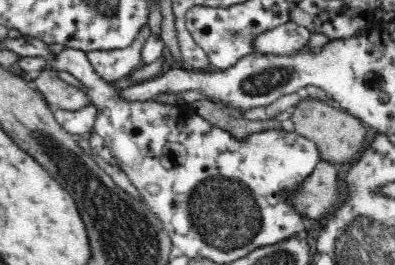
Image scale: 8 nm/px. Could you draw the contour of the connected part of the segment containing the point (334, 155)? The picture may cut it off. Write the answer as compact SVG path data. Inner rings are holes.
M315 99L307 101L307 103L301 103L293 113L293 127L295 127L295 133L303 139L309 139L309 141L315 141L317 147L319 147L319 153L321 153L321 161L327 161L331 165L351 165L351 163L357 163L367 145L371 143L371 129L367 129L361 121L357 121L355 117L339 111L337 107L333 105L323 105Z

